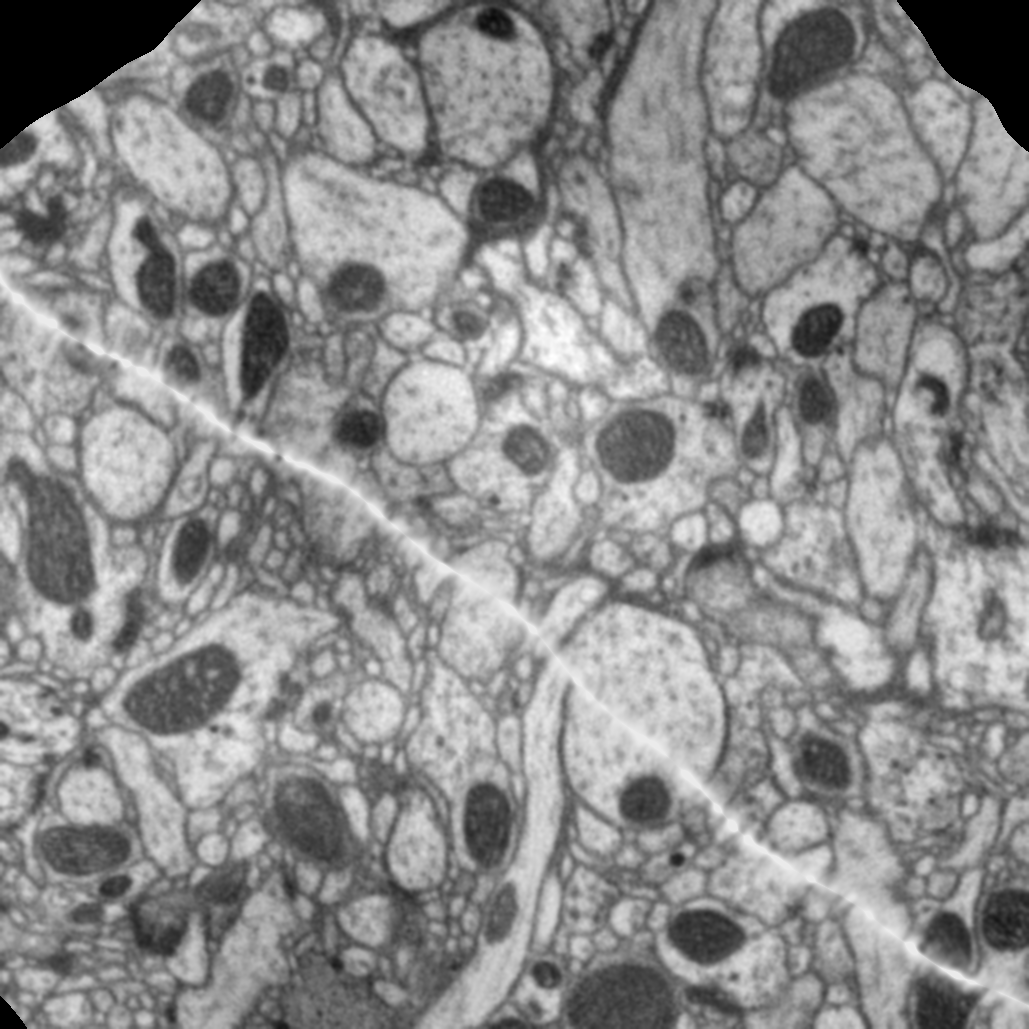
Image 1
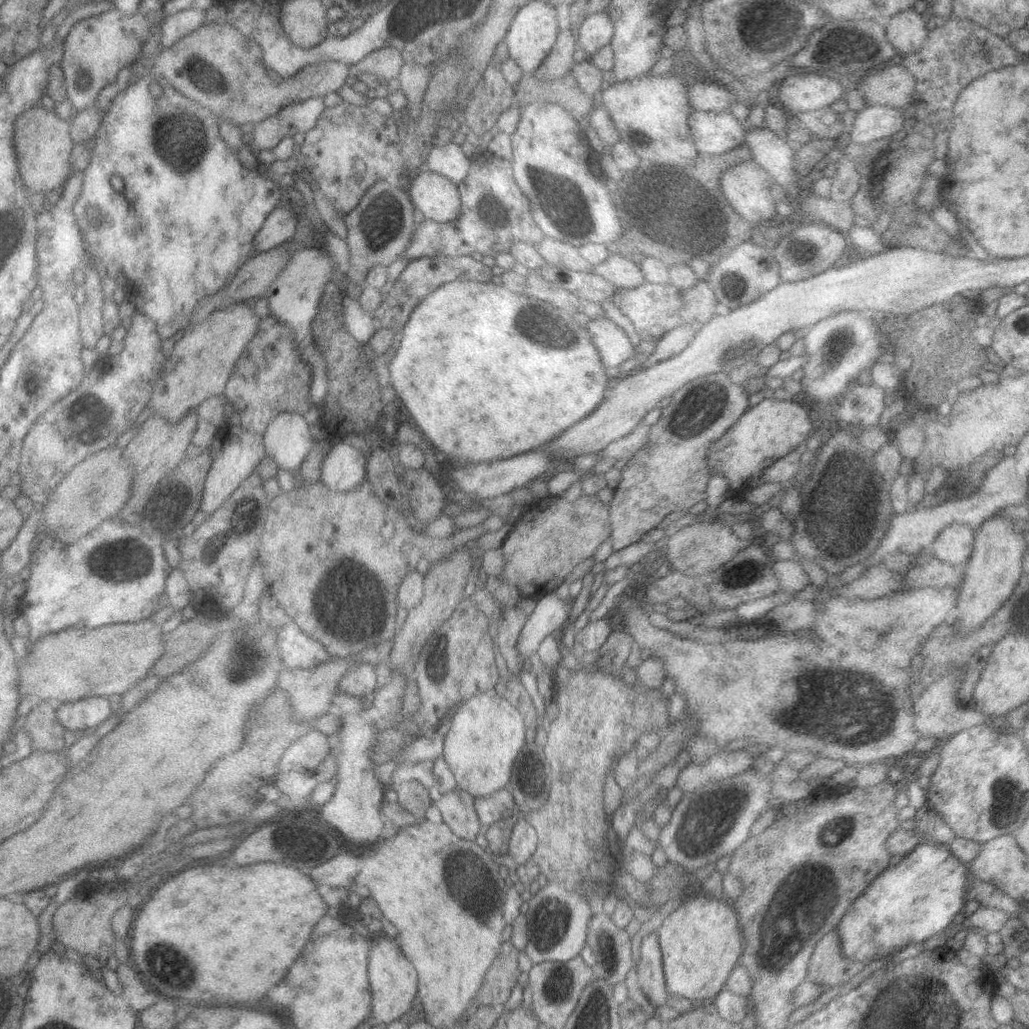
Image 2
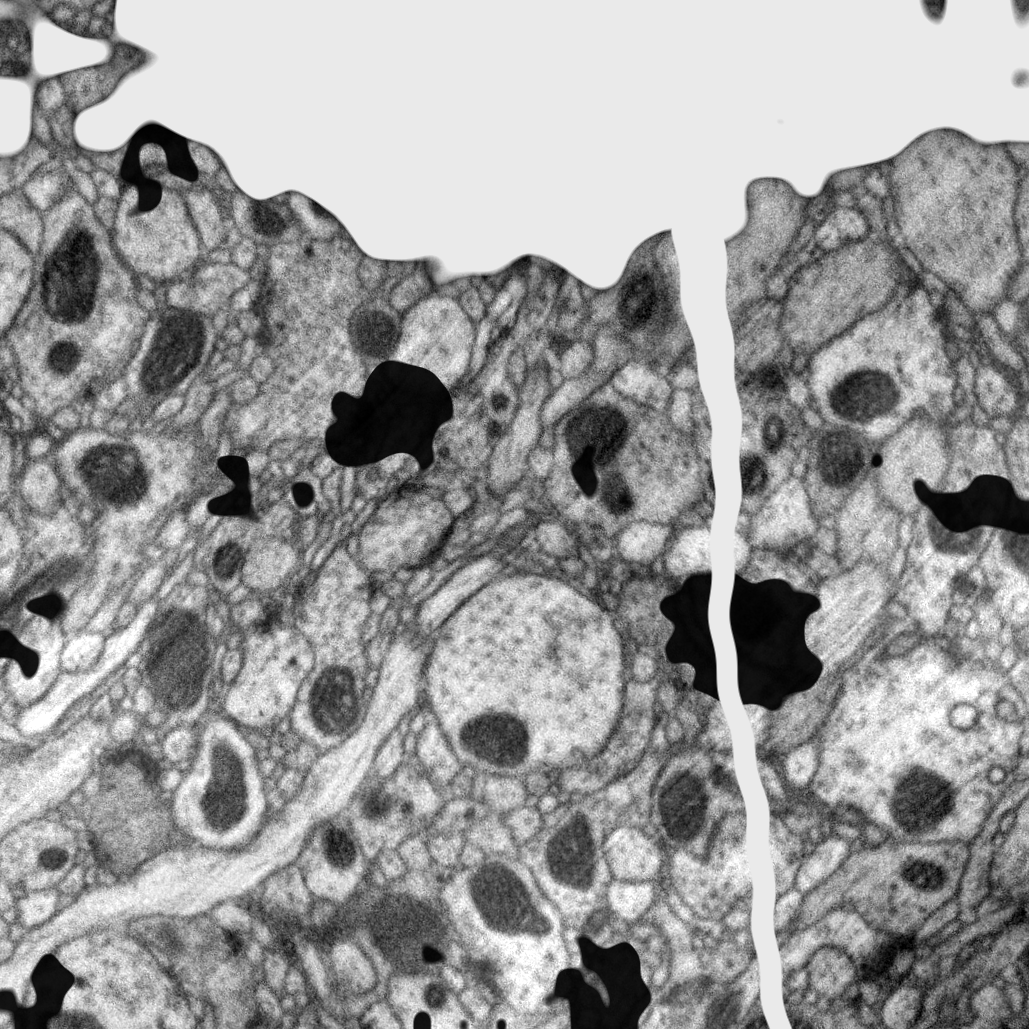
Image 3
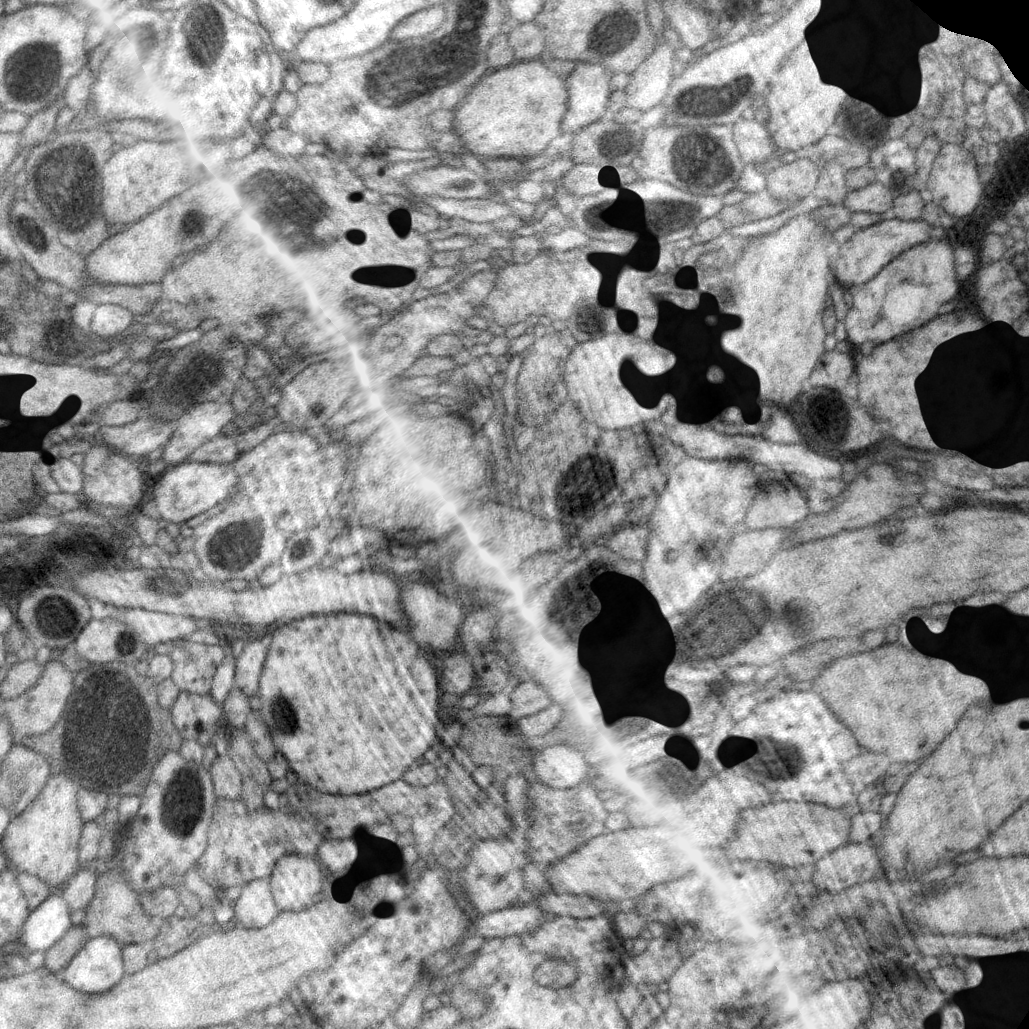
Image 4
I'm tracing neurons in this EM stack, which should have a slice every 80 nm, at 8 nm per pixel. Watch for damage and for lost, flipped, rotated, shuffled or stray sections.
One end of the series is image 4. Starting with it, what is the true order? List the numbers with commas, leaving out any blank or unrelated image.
4, 1, 2, 3

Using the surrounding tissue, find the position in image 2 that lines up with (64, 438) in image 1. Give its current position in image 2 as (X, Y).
(731, 997)

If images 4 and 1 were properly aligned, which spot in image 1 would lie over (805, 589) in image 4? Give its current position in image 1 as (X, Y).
(668, 280)

